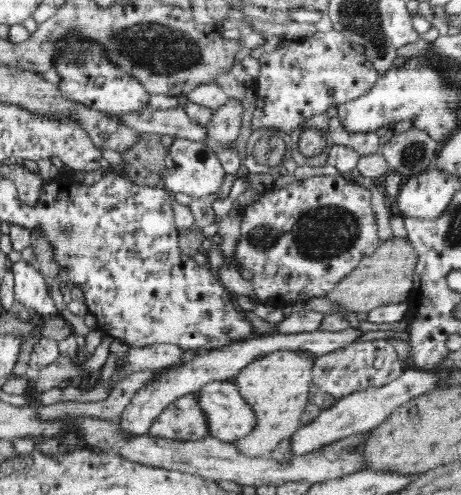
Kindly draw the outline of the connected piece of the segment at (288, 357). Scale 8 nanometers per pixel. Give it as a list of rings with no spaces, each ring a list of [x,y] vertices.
[[[275,350],[248,363],[233,380],[240,395],[256,414],[257,428],[248,437],[236,442],[236,451],[251,458],[271,458],[272,451],[282,440],[292,437],[300,428],[300,419],[309,403],[312,368],[315,360],[302,350]]]

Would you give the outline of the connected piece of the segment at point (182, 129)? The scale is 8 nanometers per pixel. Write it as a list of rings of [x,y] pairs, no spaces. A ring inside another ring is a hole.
[[[149,104],[137,111],[121,114],[119,120],[138,133],[168,135],[203,142],[207,137],[205,126],[192,122],[185,107],[158,110]]]

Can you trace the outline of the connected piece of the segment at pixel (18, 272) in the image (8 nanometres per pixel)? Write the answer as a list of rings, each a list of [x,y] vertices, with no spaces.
[[[20,259],[10,263],[10,269],[14,280],[14,298],[18,303],[35,311],[40,318],[59,315],[38,267]]]

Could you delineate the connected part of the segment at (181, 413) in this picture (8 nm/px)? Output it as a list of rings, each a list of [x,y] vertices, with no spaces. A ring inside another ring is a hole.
[[[196,393],[186,394],[182,398],[174,400],[156,418],[154,424],[149,429],[148,434],[155,438],[168,438],[169,440],[198,441],[211,436],[207,415],[203,414],[199,404],[199,396]]]

